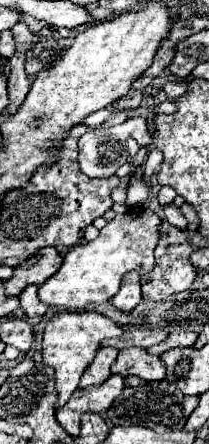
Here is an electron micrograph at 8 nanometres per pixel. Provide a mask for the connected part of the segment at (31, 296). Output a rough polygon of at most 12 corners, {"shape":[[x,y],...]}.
{"shape":[[39,286],[25,288],[21,308],[29,318],[45,316],[49,306],[39,300]]}

